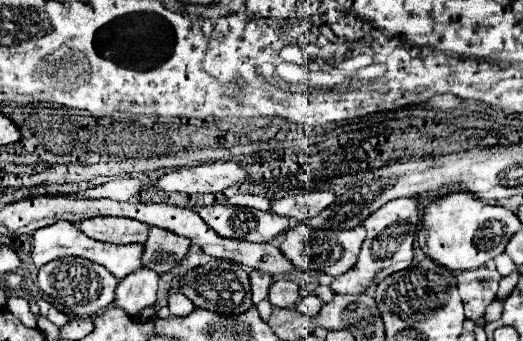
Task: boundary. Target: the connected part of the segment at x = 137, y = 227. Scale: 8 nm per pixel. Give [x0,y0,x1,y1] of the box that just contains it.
[76,216,148,244]

